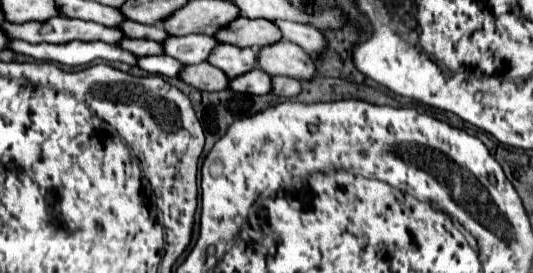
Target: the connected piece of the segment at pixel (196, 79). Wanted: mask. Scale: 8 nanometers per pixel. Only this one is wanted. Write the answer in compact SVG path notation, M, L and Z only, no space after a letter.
M209 62L197 66L185 66L181 72L181 80L199 88L199 90L227 90L229 78L223 70L211 66Z

